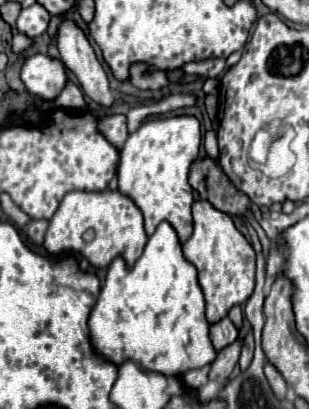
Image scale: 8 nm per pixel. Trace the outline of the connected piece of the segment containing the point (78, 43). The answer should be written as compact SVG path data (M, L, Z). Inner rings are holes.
M64 19L58 27L56 47L62 63L74 73L82 91L96 103L110 107L114 103L108 87L108 77L96 59L96 53L86 33L76 25L74 19Z

